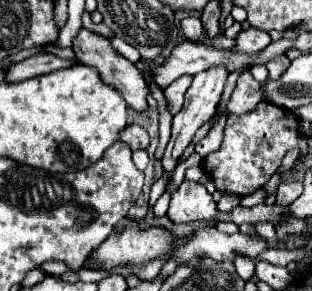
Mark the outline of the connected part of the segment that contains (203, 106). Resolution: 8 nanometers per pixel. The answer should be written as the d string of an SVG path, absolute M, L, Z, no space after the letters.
M211 67L211 69L207 69L205 73L199 73L197 77L193 77L193 83L191 83L191 87L189 87L187 93L185 93L183 109L173 117L171 139L169 139L167 149L165 149L165 155L163 155L163 159L161 159L161 163L163 163L163 173L165 173L167 179L169 179L167 185L165 185L165 191L167 191L167 193L173 193L173 191L177 189L177 187L173 185L171 177L173 177L173 171L175 171L175 167L177 167L177 163L179 163L185 147L191 143L191 139L193 139L193 135L197 133L197 129L215 115L215 109L217 109L217 103L219 103L219 99L221 99L221 91L223 91L223 87L225 87L227 75L229 75L229 73L227 73L225 69L221 69L221 67Z

